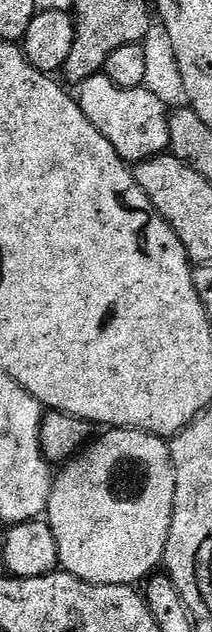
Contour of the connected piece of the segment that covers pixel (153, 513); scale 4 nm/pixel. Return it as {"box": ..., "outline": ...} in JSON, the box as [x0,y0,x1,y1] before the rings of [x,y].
{"box":[47,428,177,586],"outline":[[[114,428],[104,434],[56,473],[47,523],[60,548],[59,564],[64,571],[89,584],[133,586],[138,583],[136,580],[144,581],[154,571],[152,568],[165,559],[177,498],[177,471],[173,468],[170,445],[162,437],[137,428]]]}

